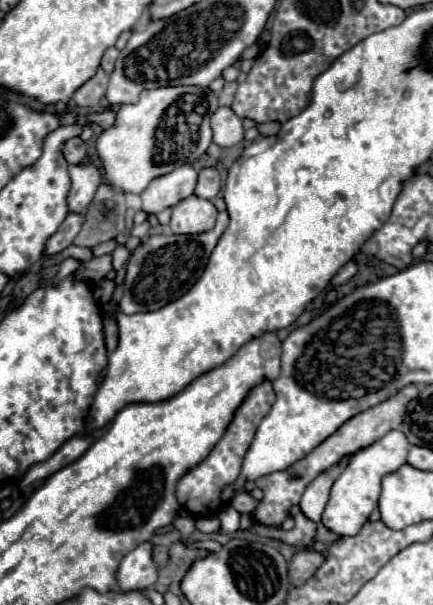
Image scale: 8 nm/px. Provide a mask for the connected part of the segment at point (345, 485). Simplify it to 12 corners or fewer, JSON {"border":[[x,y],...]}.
{"border":[[390,431],[354,453],[330,489],[322,525],[358,535],[380,481],[406,463],[410,443]]}

